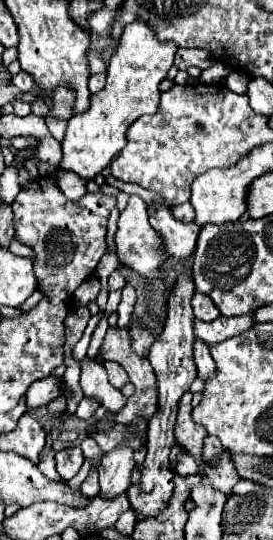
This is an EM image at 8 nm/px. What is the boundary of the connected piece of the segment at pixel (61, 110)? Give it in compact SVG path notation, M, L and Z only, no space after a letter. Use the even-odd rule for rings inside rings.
M58 88L56 94L50 96L52 98L52 112L60 118L70 120L72 118L72 100L74 100L74 92L70 88Z

